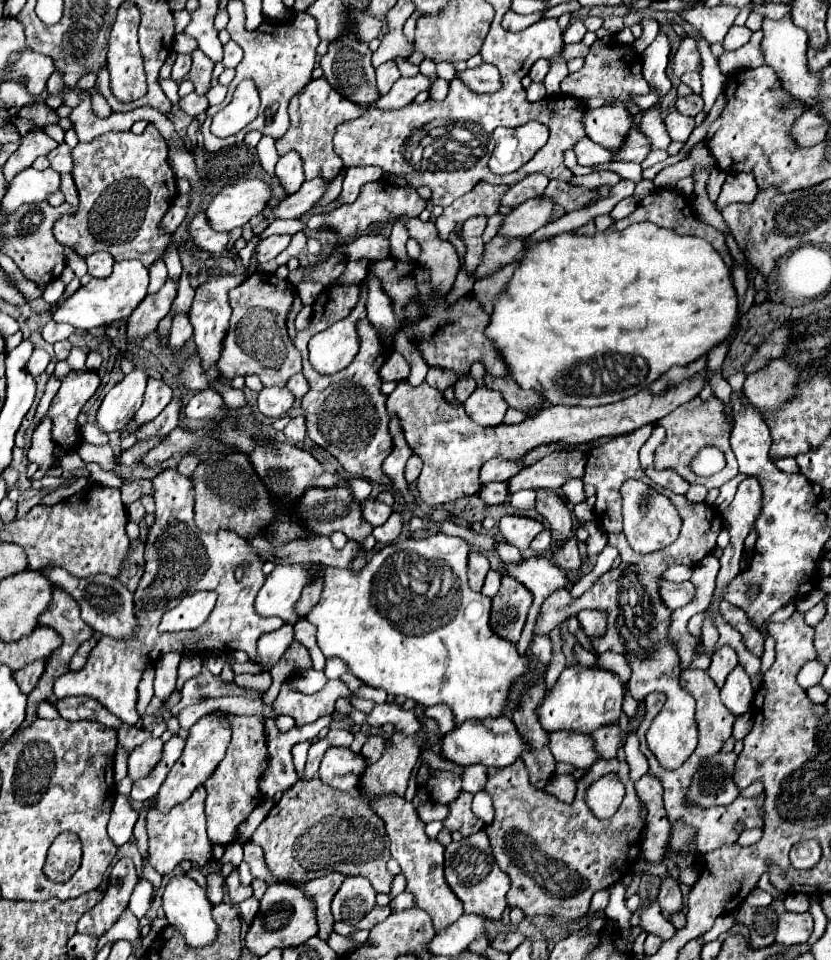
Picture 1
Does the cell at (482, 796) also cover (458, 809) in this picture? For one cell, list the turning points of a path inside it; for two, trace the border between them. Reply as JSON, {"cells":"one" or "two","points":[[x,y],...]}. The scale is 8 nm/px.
{"cells":"two","points":[[474,794],[471,806],[472,811],[476,814],[476,817],[484,821],[485,826]]}

